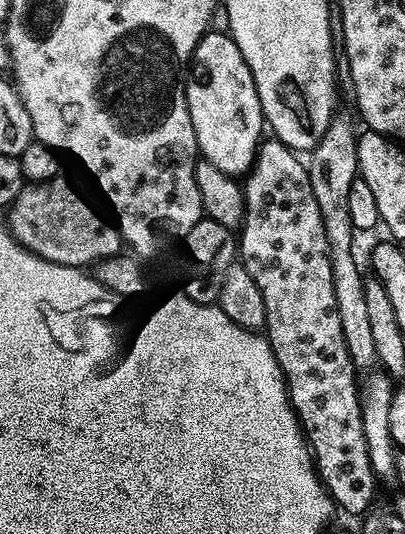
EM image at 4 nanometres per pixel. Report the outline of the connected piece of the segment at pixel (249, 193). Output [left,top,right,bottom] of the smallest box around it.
[237,137,377,515]

